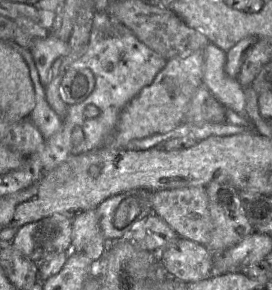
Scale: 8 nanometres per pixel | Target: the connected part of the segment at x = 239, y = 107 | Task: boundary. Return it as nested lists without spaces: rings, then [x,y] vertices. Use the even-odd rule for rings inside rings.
[[[213,43],[204,51],[203,84],[227,110],[246,116],[245,88],[225,72],[226,52]]]

